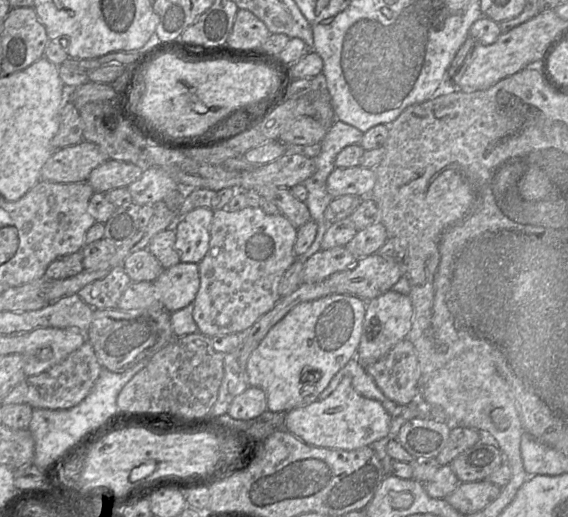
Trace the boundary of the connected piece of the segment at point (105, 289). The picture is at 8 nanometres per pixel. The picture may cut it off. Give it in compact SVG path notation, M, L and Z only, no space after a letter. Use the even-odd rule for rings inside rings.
M122 266L115 267L103 279L84 286L77 295L93 309L115 309L131 282Z

